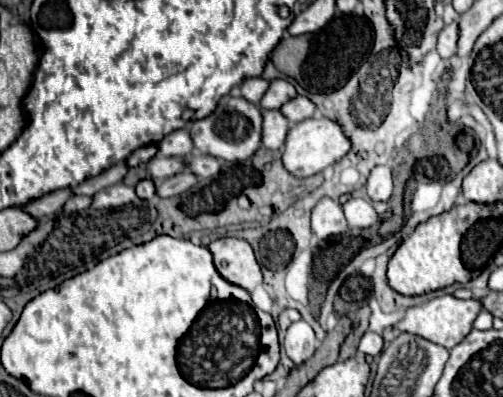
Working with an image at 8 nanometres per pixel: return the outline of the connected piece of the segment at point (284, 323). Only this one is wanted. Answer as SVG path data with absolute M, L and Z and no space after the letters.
M285 308L285 310L279 314L279 326L281 326L281 330L287 330L287 326L289 326L291 322L295 322L295 320L301 320L301 314L299 314L297 310L293 310L293 308Z

